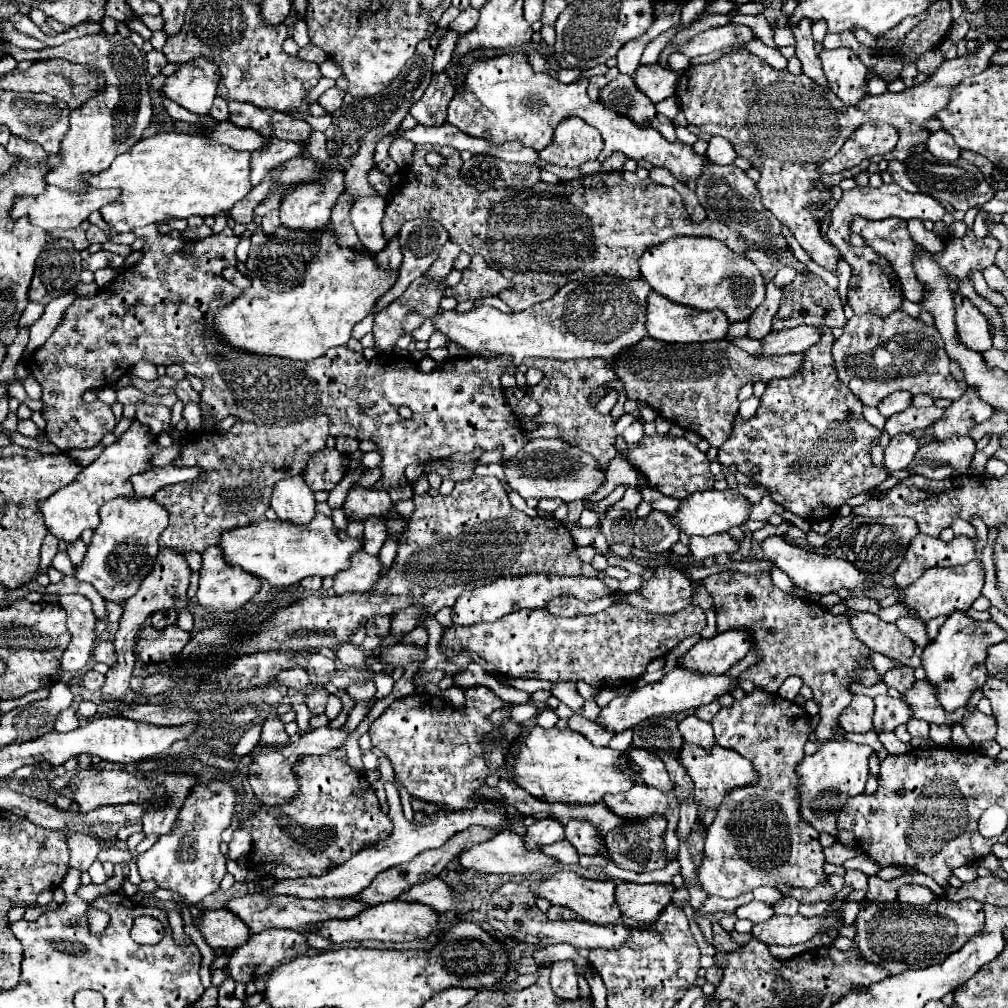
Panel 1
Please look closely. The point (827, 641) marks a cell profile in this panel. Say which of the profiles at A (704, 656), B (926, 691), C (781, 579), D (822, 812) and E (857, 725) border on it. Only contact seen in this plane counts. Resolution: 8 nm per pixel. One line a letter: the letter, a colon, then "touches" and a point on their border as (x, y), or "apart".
A: touches (741, 627)
B: apart
C: touches (777, 586)
D: touches (832, 739)
E: touches (842, 710)

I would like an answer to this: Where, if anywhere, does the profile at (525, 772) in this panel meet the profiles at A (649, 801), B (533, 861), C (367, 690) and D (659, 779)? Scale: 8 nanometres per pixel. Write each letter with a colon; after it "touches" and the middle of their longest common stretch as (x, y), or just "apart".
A: touches (618, 792)
B: apart
C: apart
D: touches (634, 763)

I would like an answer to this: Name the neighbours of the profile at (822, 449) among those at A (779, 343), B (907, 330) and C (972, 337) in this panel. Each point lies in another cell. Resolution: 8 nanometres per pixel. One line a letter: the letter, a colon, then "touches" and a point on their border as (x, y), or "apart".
A: touches (816, 342)
B: touches (841, 380)
C: apart

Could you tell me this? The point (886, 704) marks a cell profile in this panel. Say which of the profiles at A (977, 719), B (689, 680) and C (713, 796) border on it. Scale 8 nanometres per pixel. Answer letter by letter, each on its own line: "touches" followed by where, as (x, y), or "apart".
A: apart
B: apart
C: apart

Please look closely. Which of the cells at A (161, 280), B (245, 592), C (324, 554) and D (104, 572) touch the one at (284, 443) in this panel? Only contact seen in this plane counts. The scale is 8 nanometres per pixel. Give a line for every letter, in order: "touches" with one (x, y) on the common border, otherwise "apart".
A: touches (290, 423)
B: touches (209, 547)
C: touches (237, 527)
D: touches (168, 519)

